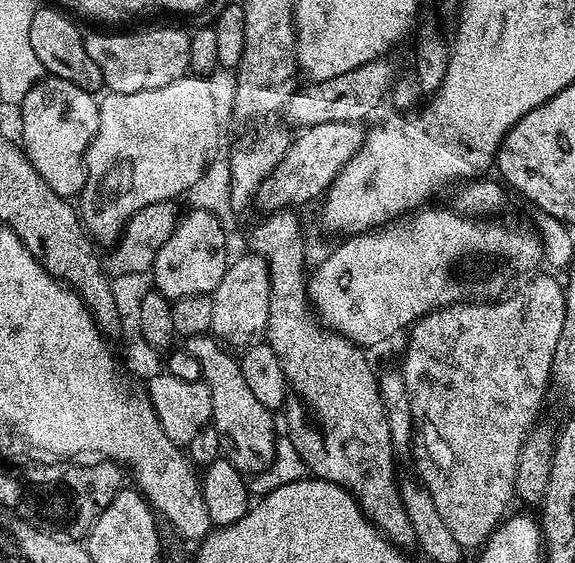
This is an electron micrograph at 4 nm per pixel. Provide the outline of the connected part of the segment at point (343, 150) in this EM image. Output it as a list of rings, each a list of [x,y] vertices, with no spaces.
[[[336,122],[335,124],[315,124],[306,126],[301,134],[292,139],[279,164],[263,180],[255,195],[267,212],[276,212],[286,208],[298,208],[304,202],[313,202],[322,197],[335,176],[359,152],[367,130],[360,122]]]

